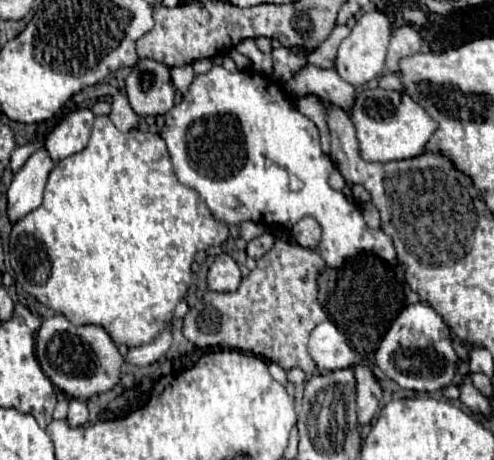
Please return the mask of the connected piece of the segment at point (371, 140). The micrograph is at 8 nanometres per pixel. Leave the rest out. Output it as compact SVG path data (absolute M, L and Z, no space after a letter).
M362 89L352 105L350 115L356 137L358 137L358 149L360 157L364 161L394 161L394 159L406 159L416 157L424 153L424 145L434 133L436 125L430 117L426 117L426 111L412 101L412 97L406 97L398 91L384 91L384 89Z

